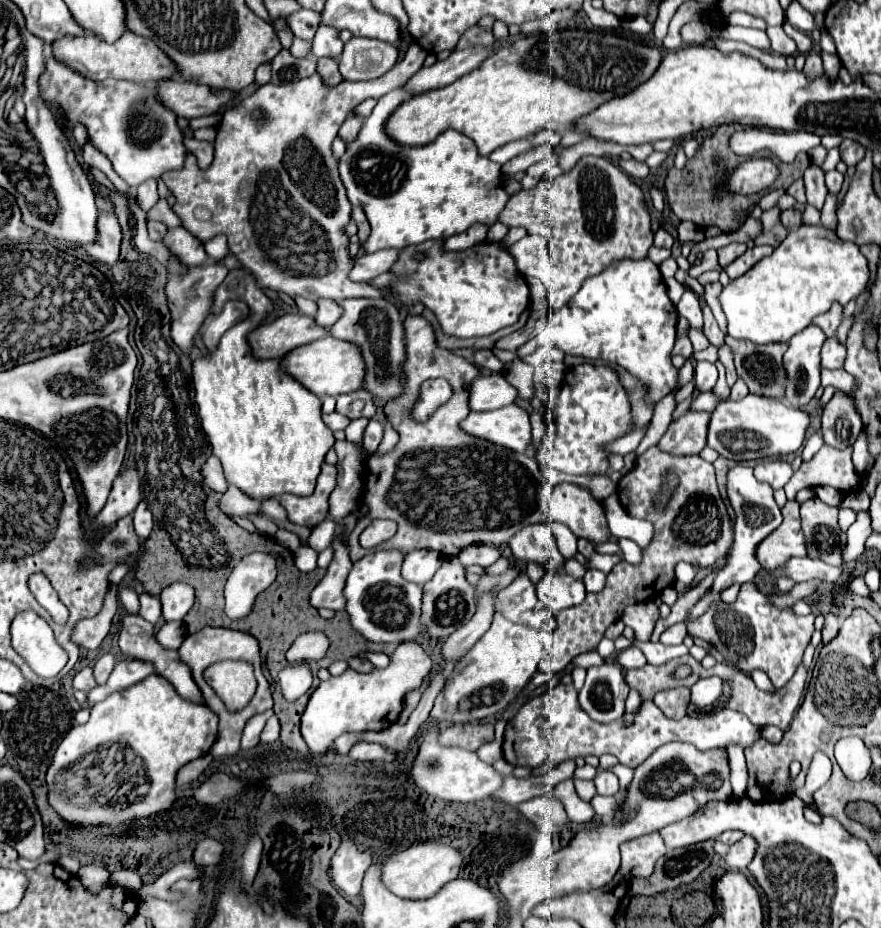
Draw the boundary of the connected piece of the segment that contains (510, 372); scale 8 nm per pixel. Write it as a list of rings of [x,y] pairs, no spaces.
[[[520,358],[514,364],[506,364],[506,368],[504,368],[506,380],[510,380],[512,386],[518,388],[518,396],[528,402],[532,402],[532,398],[536,396],[536,382],[532,378],[532,372],[534,372],[534,368],[530,364],[522,362]]]

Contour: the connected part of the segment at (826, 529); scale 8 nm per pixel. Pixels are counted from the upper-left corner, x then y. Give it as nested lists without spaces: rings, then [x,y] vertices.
[[[810,498],[800,506],[802,530],[808,540],[810,558],[820,558],[826,564],[842,566],[842,548],[846,536],[836,528],[840,506],[828,506],[818,498]]]

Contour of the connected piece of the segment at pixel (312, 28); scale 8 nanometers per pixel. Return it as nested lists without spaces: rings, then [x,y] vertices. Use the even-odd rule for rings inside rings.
[[[300,10],[300,12],[294,12],[288,16],[288,24],[290,24],[296,38],[310,42],[314,38],[318,24],[320,24],[320,18],[322,18],[322,14],[318,14],[318,12]]]

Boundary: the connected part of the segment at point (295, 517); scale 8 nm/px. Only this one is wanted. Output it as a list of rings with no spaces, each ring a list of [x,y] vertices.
[[[322,464],[322,472],[316,480],[316,488],[310,496],[278,496],[278,502],[288,514],[288,522],[314,528],[326,518],[328,496],[336,486],[336,466]]]

